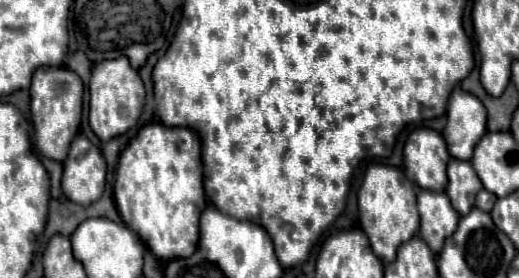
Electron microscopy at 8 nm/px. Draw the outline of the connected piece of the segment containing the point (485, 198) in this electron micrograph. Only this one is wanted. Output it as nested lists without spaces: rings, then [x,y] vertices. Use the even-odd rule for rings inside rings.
[[[480,190],[480,192],[478,192],[476,206],[478,206],[480,210],[490,212],[490,210],[492,210],[492,206],[494,206],[494,202],[496,202],[496,196],[494,196],[492,192],[488,192],[488,190]]]

